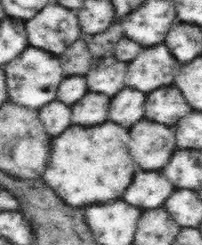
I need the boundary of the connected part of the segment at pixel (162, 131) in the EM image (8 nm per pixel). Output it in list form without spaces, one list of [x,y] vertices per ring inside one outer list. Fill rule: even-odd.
[[[136,122],[130,128],[128,152],[144,170],[160,170],[168,164],[176,150],[174,130],[156,122]]]

